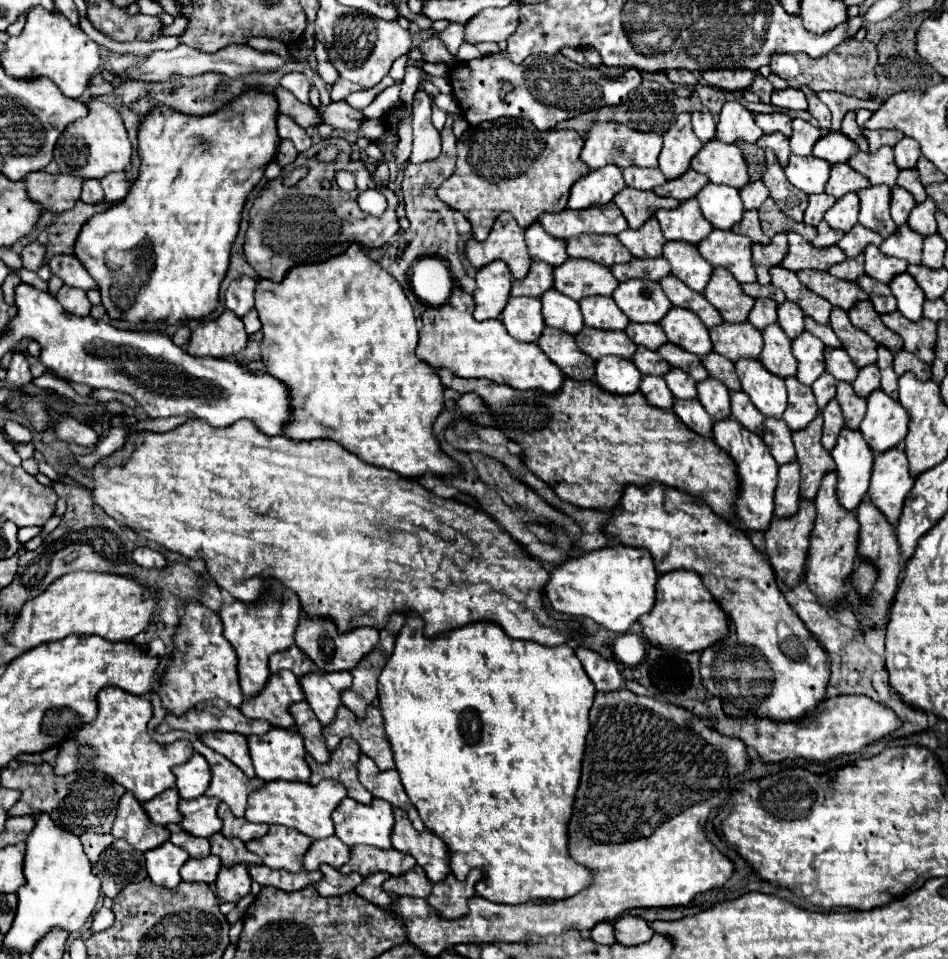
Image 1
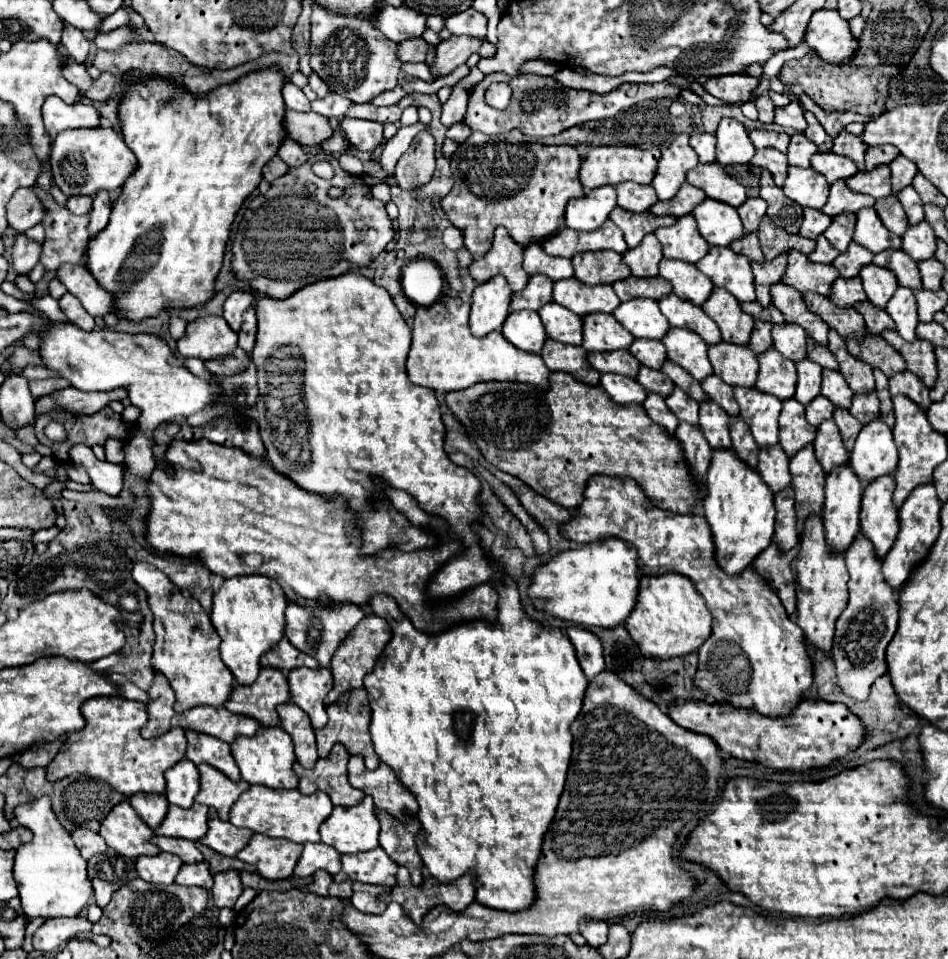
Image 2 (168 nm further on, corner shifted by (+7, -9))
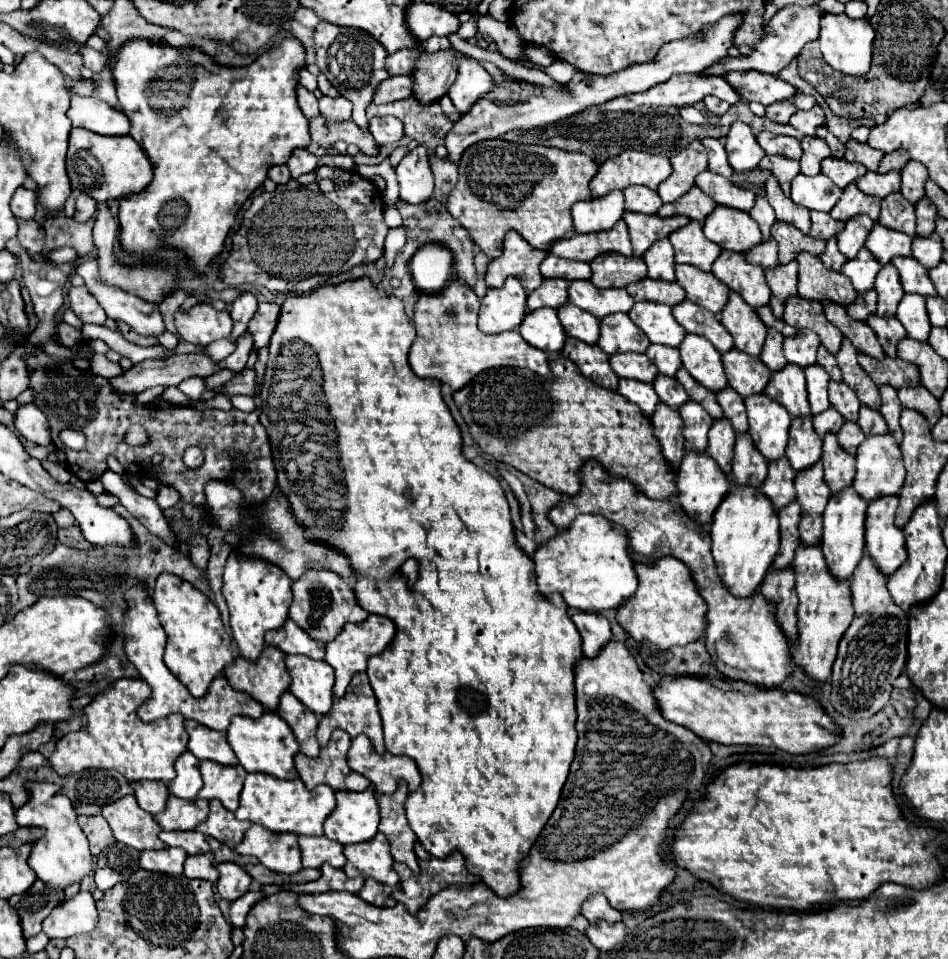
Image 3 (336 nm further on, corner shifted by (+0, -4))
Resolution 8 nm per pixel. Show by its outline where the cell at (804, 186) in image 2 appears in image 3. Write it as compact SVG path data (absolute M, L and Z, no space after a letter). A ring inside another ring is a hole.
M798 173L792 181L792 201L814 211L830 211L840 199L842 189L836 187L824 173L808 177Z

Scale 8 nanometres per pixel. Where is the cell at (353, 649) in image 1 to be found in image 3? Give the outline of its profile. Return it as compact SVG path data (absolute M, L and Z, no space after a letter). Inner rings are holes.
M308 571L308 575L292 583L292 591L294 601L290 605L290 619L312 639L322 643L334 641L348 621L364 621L370 615L358 605L350 583L344 583L344 579L338 579L332 571Z

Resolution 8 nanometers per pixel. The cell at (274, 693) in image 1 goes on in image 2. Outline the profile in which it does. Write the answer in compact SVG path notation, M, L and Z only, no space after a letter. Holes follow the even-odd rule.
M261 668L255 684L233 686L233 696L225 708L235 714L255 718L261 726L279 726L277 706L289 702L289 686L277 668Z

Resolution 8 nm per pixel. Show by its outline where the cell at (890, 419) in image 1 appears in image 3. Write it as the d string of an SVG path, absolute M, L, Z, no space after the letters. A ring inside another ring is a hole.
M890 433L884 435L868 435L864 443L860 443L856 451L856 477L854 477L854 487L864 499L872 501L876 495L898 495L902 483L904 483L904 461L902 461L902 451L896 439Z

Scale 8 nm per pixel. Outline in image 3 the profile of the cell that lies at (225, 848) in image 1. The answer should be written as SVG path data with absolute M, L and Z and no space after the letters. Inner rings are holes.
M206 837L206 841L208 841L208 845L210 845L212 853L214 853L214 859L216 859L216 863L224 863L224 861L232 861L232 863L234 863L234 861L240 861L238 865L258 863L258 859L252 859L252 857L244 857L244 855L238 855L234 849L226 847L224 843L220 843L220 841L212 839L212 837Z

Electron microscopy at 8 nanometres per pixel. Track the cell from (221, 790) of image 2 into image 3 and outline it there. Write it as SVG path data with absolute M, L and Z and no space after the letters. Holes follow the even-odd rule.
M202 761L200 763L204 787L200 789L198 797L202 799L218 799L228 811L238 809L238 795L242 791L244 777L238 767L224 767L220 763Z

